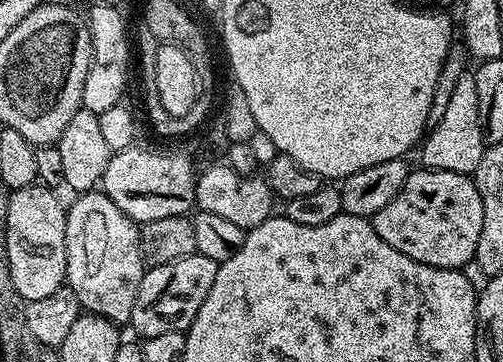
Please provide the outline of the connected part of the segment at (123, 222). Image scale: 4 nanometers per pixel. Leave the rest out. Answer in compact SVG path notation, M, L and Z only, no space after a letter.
M102 190L84 191L76 199L79 200L67 207L66 286L77 293L77 301L84 312L105 317L116 325L130 324L133 301L137 301L137 289L145 270L139 252L139 227L121 213Z

